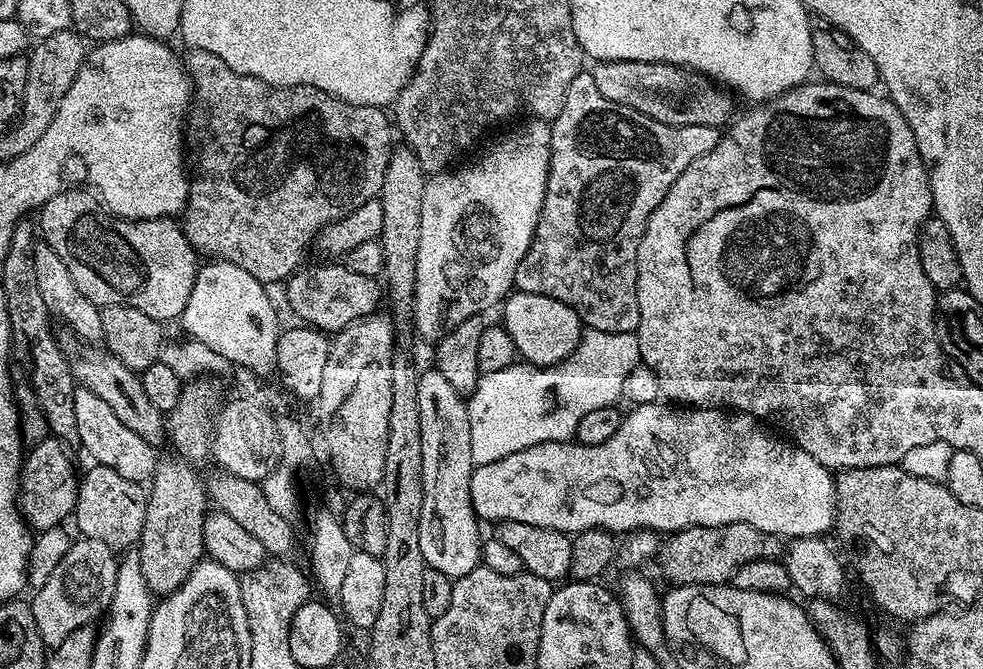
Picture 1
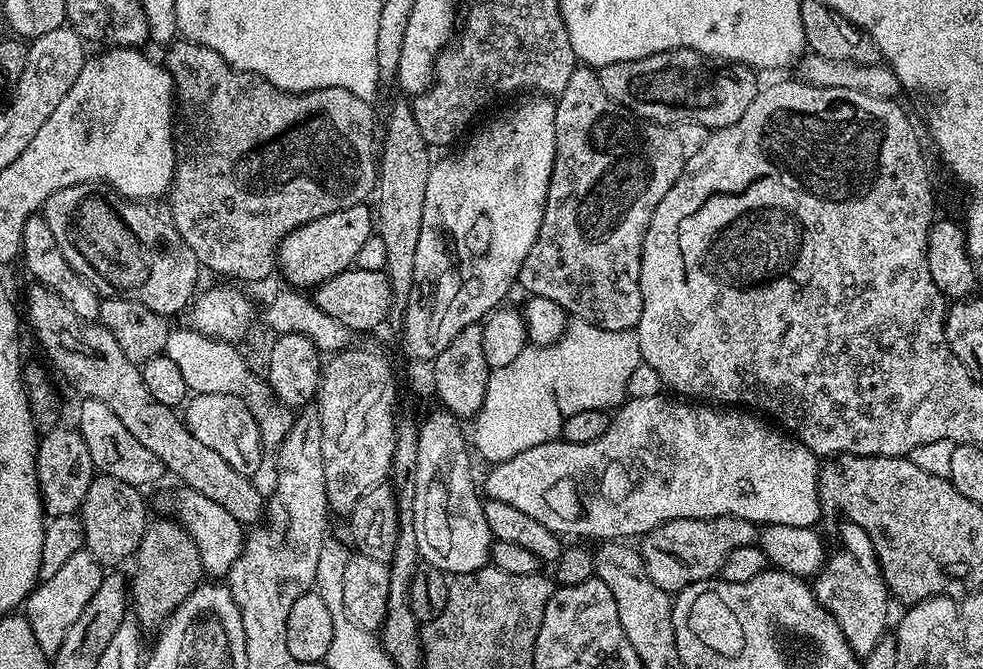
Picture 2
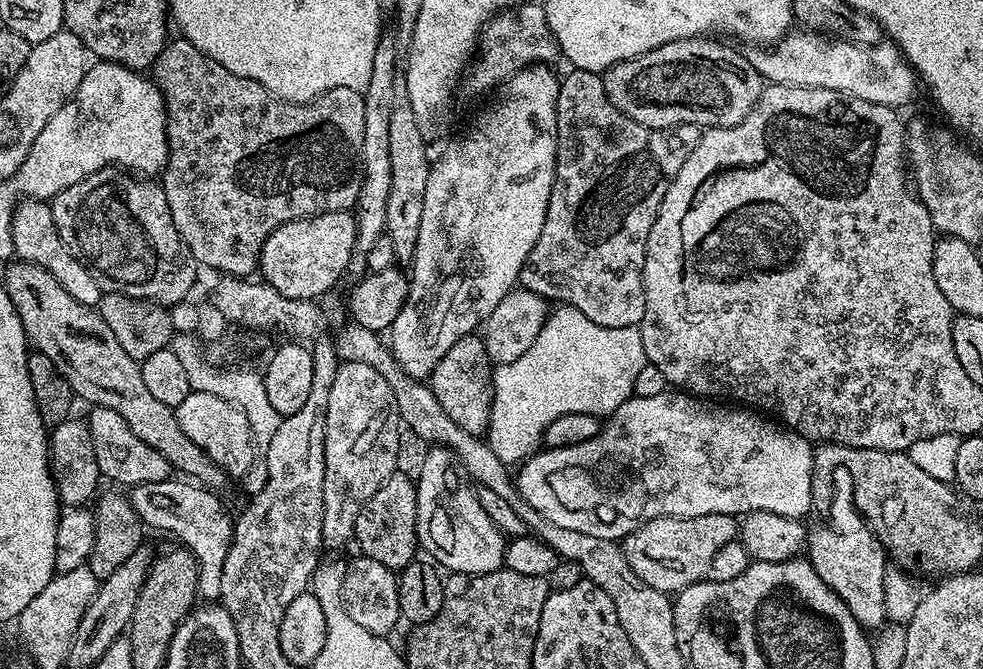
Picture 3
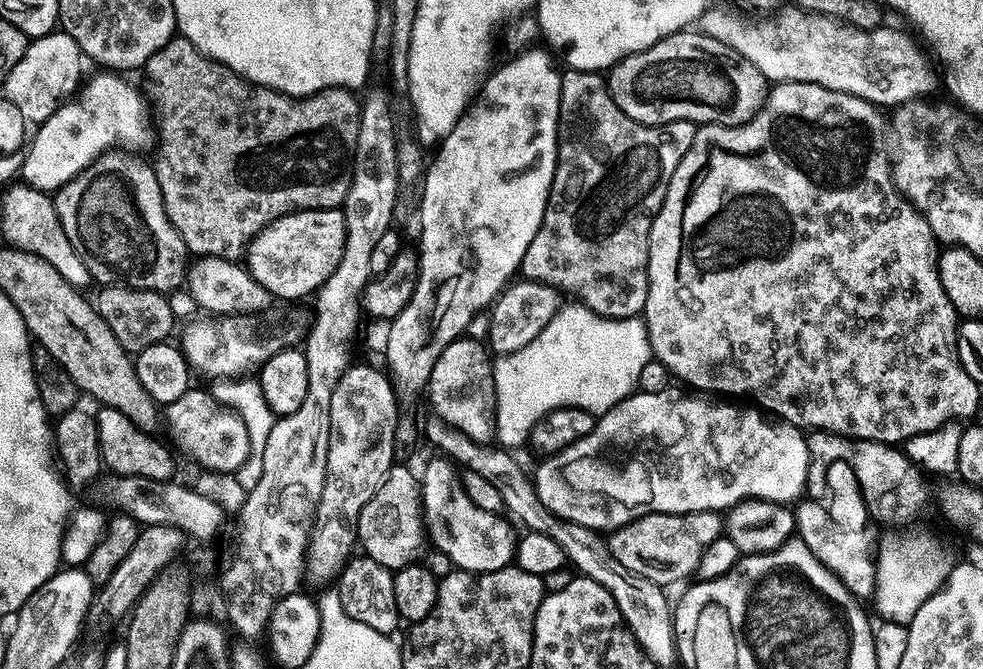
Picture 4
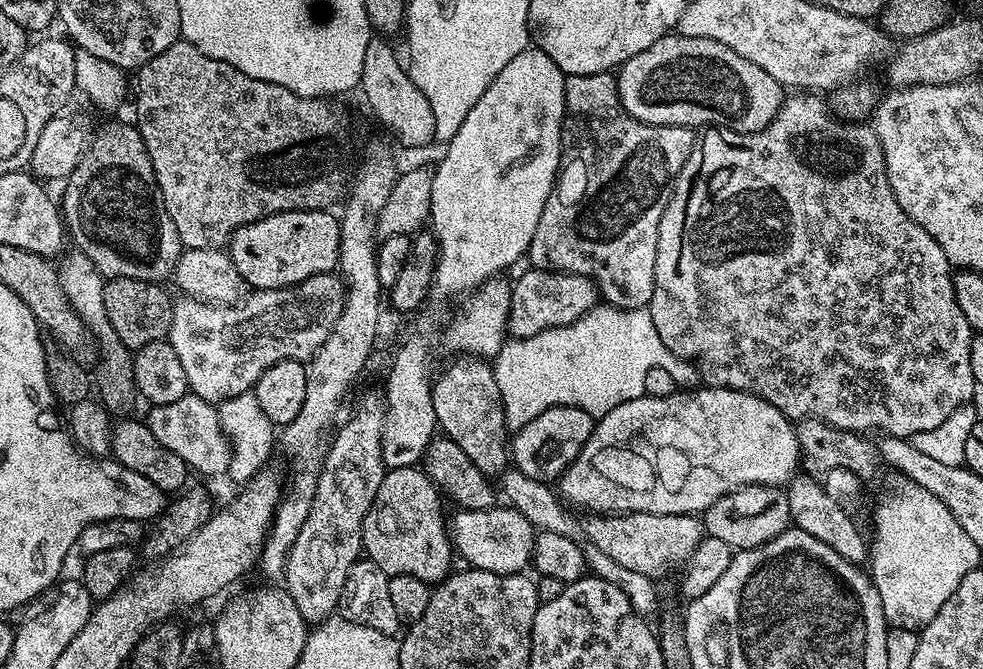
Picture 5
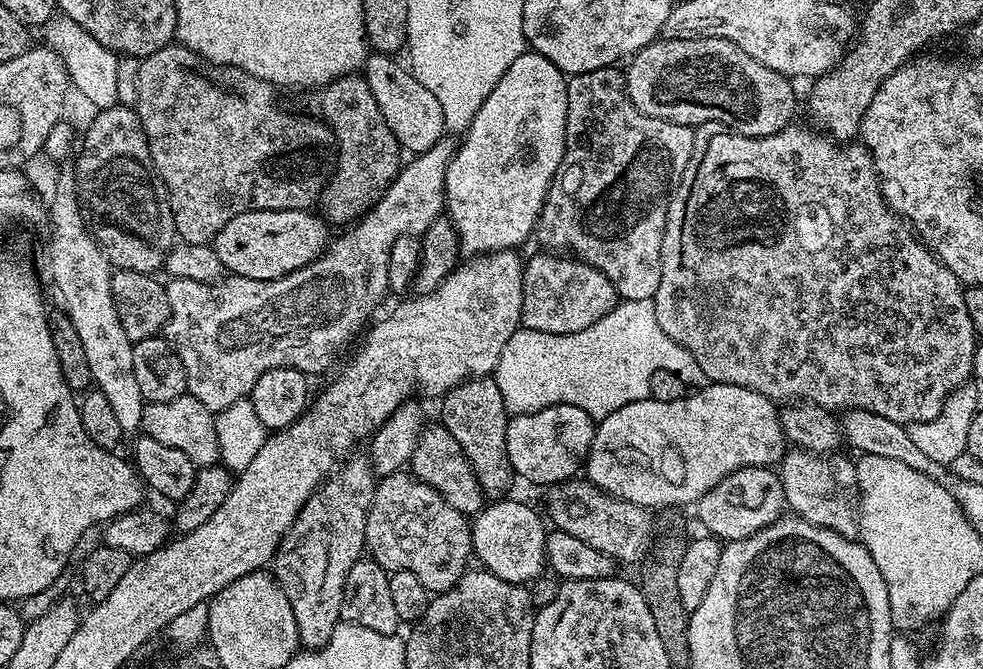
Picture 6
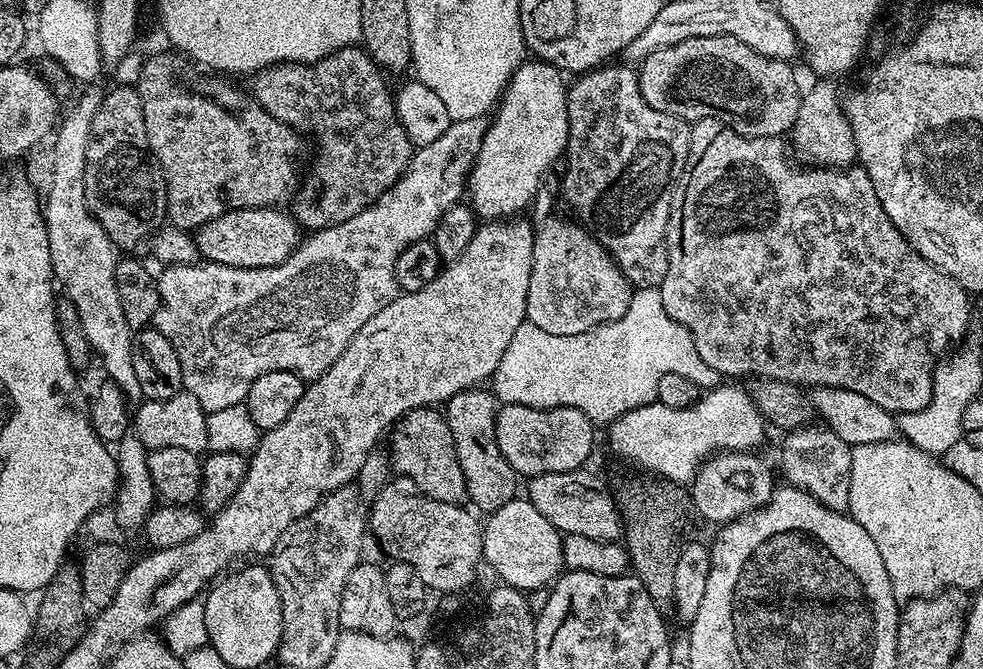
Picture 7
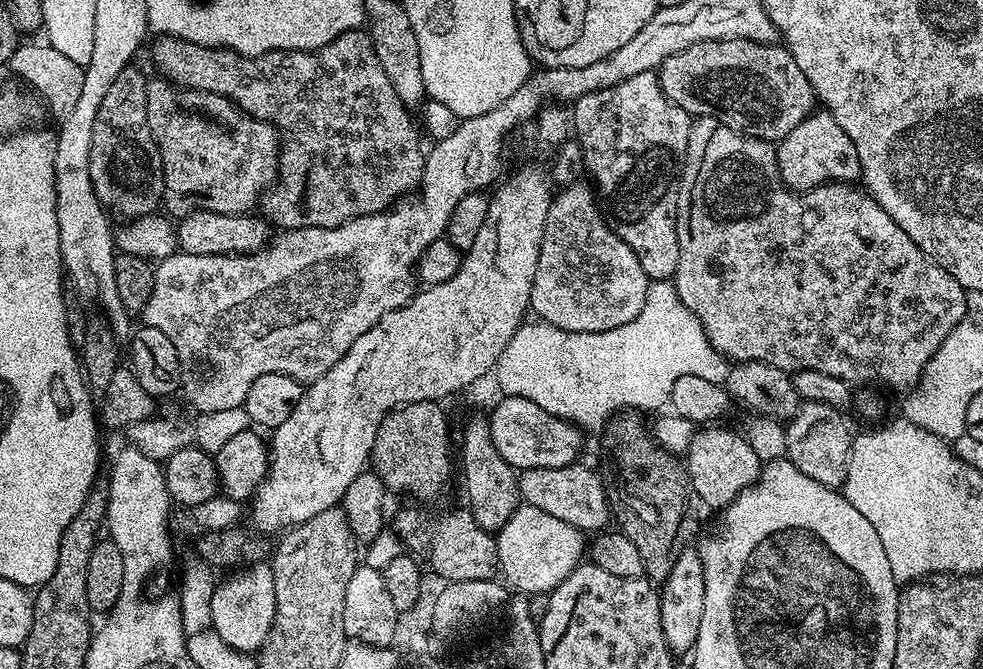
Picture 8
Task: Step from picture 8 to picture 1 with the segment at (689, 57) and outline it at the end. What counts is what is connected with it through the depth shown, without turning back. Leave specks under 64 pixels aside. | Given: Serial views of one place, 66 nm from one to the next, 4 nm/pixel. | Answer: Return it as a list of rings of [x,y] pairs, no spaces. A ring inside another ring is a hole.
[[[601,60],[591,65],[590,71],[594,86],[598,86],[598,91],[610,98],[610,102],[630,106],[663,124],[724,126],[733,119],[733,93],[691,68],[633,60]]]

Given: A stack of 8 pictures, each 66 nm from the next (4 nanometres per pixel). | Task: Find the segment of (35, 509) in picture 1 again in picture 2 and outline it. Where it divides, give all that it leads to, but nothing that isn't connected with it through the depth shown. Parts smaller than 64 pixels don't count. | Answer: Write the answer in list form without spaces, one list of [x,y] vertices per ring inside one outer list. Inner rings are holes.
[[[61,426],[39,437],[36,446],[36,477],[40,483],[40,498],[49,517],[77,515],[86,498],[86,490],[90,490],[93,475],[90,450],[86,450],[86,442],[75,427]]]

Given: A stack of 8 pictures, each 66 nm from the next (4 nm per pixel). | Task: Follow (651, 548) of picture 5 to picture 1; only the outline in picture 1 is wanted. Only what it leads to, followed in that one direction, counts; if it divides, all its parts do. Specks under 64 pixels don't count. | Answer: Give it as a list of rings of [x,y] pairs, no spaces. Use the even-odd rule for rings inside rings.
[[[727,524],[726,526],[702,526],[671,533],[661,543],[658,553],[660,572],[672,586],[681,584],[726,584],[746,562],[774,560],[781,555],[782,540],[769,536],[754,526]]]

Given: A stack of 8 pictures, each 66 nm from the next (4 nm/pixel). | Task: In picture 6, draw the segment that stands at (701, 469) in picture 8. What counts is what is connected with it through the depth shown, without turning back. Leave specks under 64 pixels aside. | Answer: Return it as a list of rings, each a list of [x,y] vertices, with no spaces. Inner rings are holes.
[[[771,467],[739,468],[731,472],[694,505],[696,516],[705,533],[721,542],[744,540],[770,526],[785,515],[784,491],[779,475]]]

